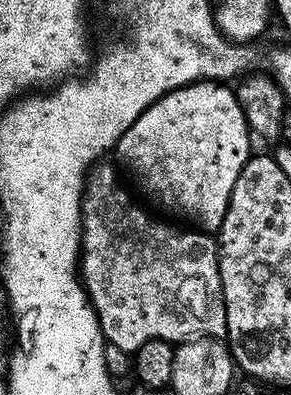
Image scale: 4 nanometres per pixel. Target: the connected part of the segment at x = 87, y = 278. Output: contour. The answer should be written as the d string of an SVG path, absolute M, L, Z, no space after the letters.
M108 162L97 163L89 171L80 212L80 276L111 347L132 354L147 340L183 342L201 334L225 335L226 306L215 235L204 230L187 232L155 220L132 201Z

